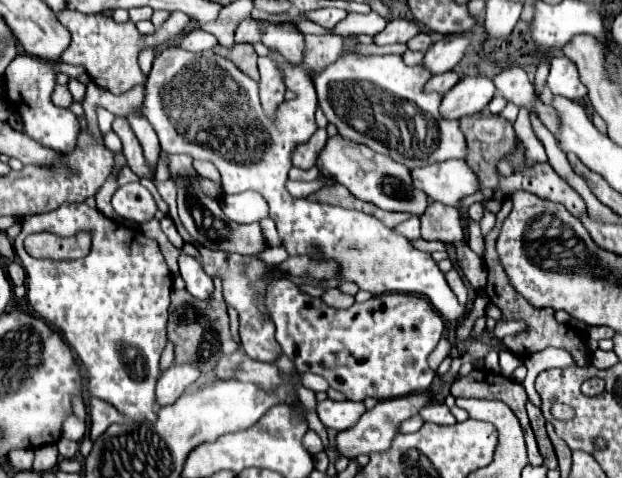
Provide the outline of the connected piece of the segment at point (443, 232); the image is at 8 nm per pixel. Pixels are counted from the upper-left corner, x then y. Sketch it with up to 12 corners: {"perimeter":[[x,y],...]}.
{"perimeter":[[430,203],[420,217],[422,239],[458,243],[464,239],[460,213]]}

